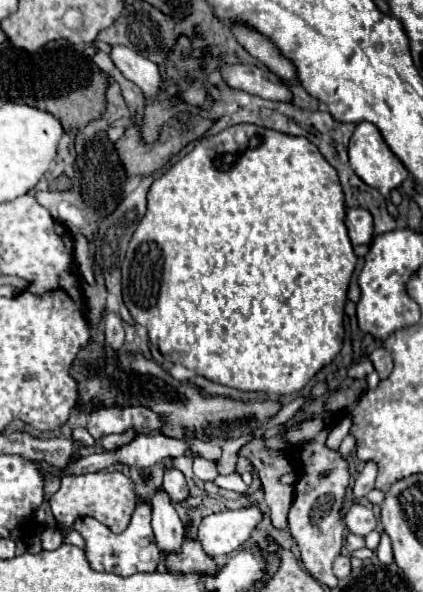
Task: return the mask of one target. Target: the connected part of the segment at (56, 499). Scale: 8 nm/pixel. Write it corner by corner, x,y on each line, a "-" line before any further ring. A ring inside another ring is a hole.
94,472
84,476
66,476
60,482
60,490
52,496
50,508
60,526
72,528
76,516
92,516
104,526
108,526
114,534
126,530
130,516
136,506
136,490
128,476
120,472

